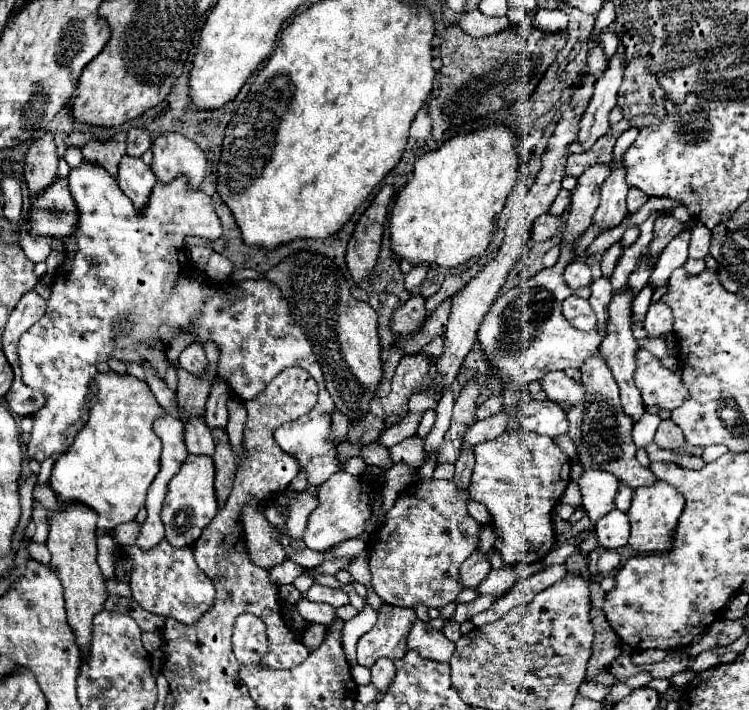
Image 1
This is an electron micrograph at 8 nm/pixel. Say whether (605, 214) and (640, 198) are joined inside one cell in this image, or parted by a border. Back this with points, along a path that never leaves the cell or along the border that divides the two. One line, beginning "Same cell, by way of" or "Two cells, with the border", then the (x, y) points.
Two cells, with the border (628, 215), (626, 201), (630, 187)

